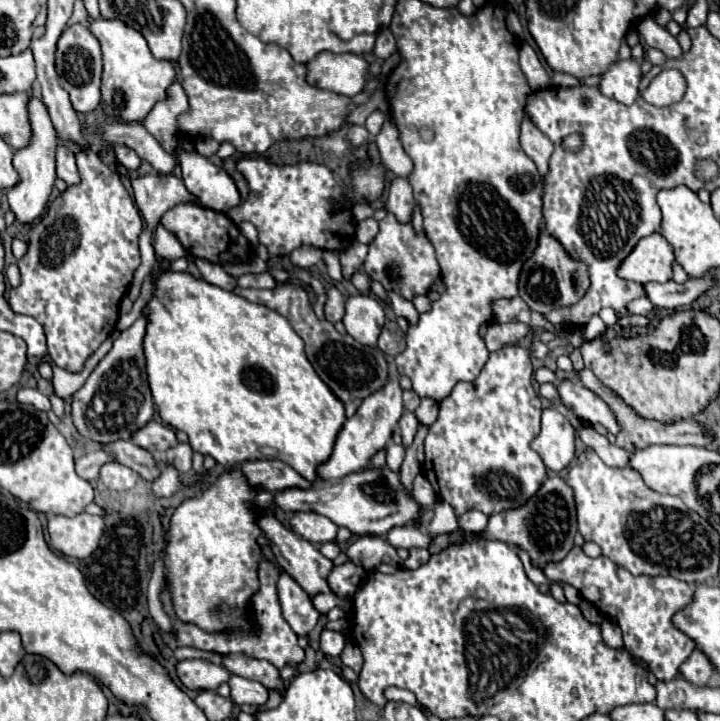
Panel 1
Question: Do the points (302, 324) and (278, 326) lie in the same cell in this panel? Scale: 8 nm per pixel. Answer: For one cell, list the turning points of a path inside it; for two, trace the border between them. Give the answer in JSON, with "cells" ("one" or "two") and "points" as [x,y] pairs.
{"cells":"two","points":[[235,293],[251,302],[256,302],[271,308],[271,310],[276,310],[281,316],[287,318],[293,330],[303,340],[307,358],[319,376]]}

